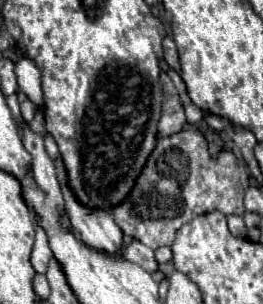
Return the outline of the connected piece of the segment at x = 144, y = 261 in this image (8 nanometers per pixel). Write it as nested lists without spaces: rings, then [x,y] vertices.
[[[132,241],[126,249],[124,249],[124,257],[136,265],[140,265],[142,269],[146,269],[148,273],[154,273],[158,269],[158,263],[154,259],[154,251],[146,245],[142,245],[140,241]]]

